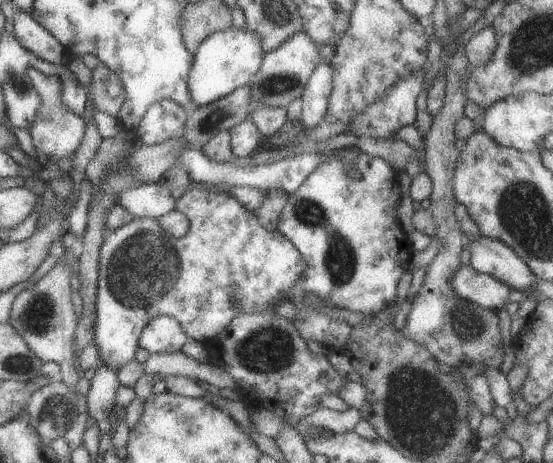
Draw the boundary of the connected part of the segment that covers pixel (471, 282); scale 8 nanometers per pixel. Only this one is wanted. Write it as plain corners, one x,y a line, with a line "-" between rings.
462,264
450,276
450,287
456,297
496,312
505,305
509,291
508,286
495,277

